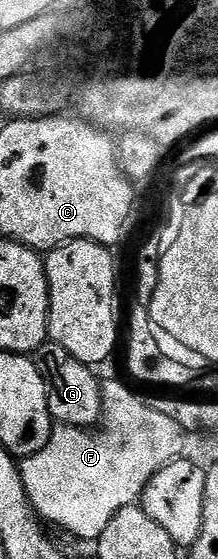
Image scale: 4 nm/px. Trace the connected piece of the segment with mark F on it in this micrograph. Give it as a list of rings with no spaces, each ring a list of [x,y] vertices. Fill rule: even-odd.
[[[104,379],[100,388],[104,402],[103,416],[95,429],[53,426],[50,441],[38,453],[19,460],[18,466],[26,497],[45,524],[53,523],[80,539],[95,541],[122,509],[139,504],[150,477],[185,454],[186,433],[178,421],[158,413],[151,402],[139,399],[130,388],[116,379]]]

